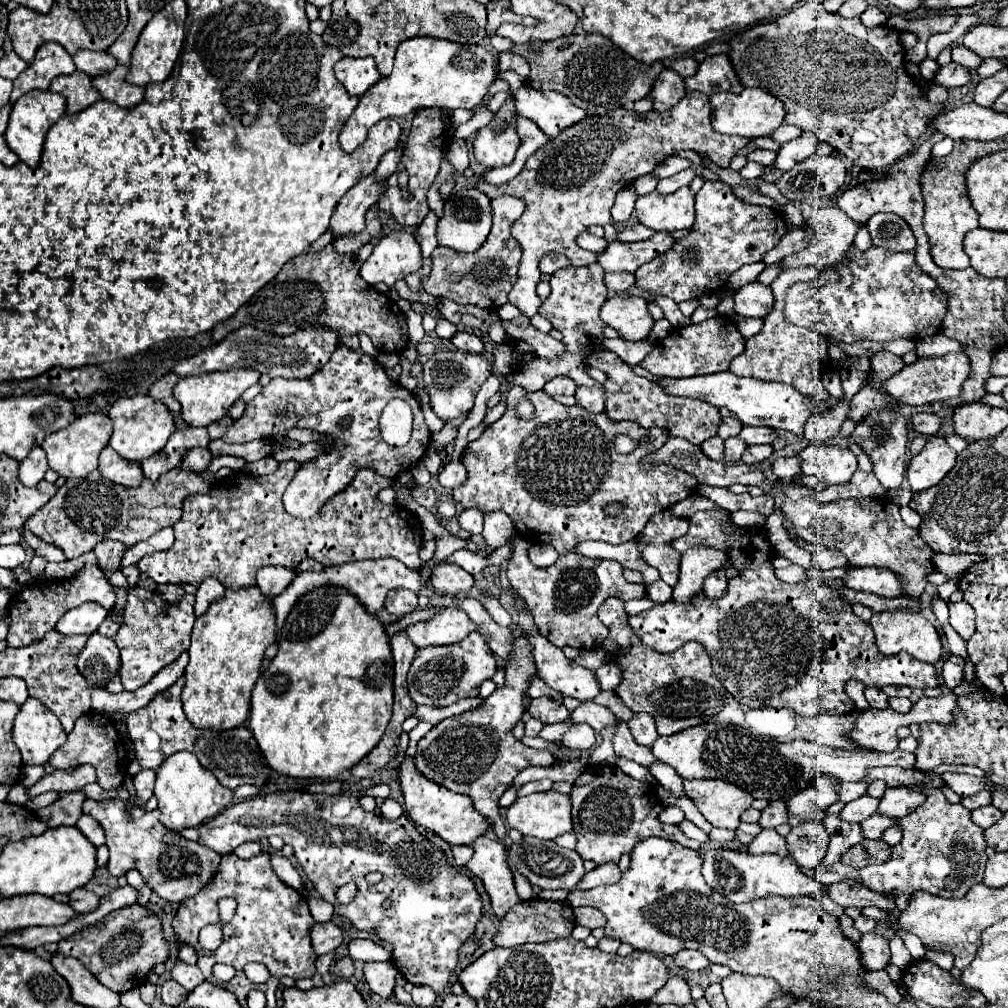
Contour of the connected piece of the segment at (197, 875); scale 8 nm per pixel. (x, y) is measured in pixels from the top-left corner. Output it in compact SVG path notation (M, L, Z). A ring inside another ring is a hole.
M86 799L84 813L92 815L106 831L106 845L110 849L108 871L114 877L120 877L128 869L138 869L144 875L144 881L152 887L152 891L156 891L168 903L180 903L184 899L194 897L206 885L212 883L218 871L220 855L216 855L214 851L208 851L206 847L200 847L200 843L186 841L174 831L172 833L166 831L159 819L159 809L144 813L144 817L134 821L134 819L128 819L124 801Z

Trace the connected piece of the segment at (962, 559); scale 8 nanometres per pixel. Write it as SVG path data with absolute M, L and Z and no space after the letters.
M940 553L936 557L936 571L944 573L948 579L958 581L968 567L976 563L984 563L984 561L986 561L986 555L980 555L980 553L964 553L964 555Z

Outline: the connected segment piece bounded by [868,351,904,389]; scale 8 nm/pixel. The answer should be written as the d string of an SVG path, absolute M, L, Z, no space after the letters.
M890 351L876 353L870 357L870 361L872 361L872 375L870 375L868 385L876 387L876 389L880 389L880 383L884 379L888 379L888 375L894 375L896 371L900 371L904 367L902 357L896 357Z

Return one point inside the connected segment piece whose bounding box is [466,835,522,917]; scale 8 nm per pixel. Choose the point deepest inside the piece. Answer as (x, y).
(488, 863)

